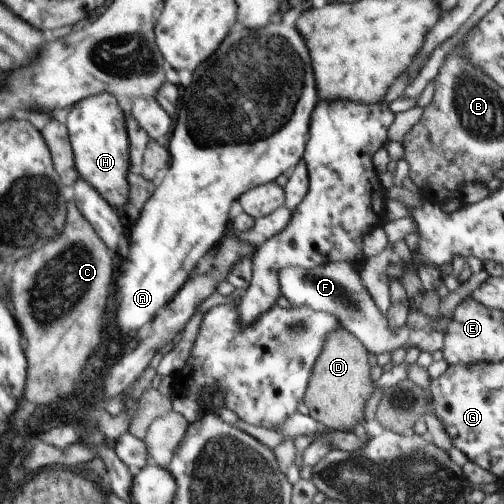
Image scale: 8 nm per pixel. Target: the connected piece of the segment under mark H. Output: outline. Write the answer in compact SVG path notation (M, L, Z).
M99 93L76 103L68 114L67 128L75 148L79 177L86 180L112 207L124 206L128 196L128 136L124 112L112 93Z

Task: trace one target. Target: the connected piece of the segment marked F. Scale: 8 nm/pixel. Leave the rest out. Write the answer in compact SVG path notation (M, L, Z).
M327 263L312 269L285 267L280 270L278 281L281 296L286 298L292 307L307 307L334 316L345 330L362 342L364 349L370 354L378 357L385 353L394 353L398 348L418 348L421 352L427 351L439 356L444 341L444 323L436 329L426 327L418 330L405 325L398 331L393 331L387 317L376 307L374 300L364 288L359 273L353 270L350 263Z

